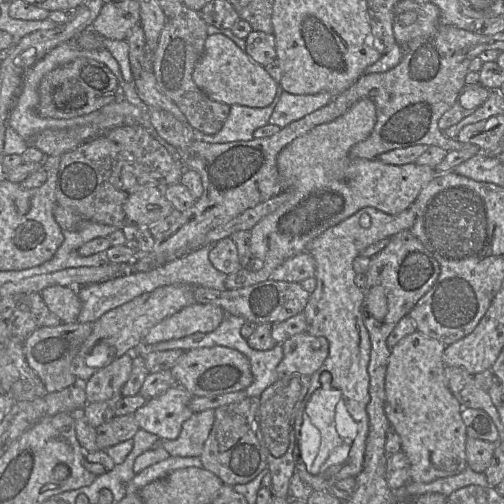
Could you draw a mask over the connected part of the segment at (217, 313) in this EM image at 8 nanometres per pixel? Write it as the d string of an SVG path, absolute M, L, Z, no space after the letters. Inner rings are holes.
M196 302L153 326L143 338L143 343L155 344L197 332L212 332L222 323L224 317L225 311L219 306Z

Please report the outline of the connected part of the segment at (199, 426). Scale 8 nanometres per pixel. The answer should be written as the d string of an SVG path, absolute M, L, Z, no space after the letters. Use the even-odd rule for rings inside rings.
M215 409L193 413L174 440L161 440L162 446L171 456L200 457L205 441L212 429Z

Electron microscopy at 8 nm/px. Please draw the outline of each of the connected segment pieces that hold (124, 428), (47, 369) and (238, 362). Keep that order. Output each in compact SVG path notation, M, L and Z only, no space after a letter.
M133 414L115 416L96 428L96 443L100 449L107 449L123 441L132 439L139 426Z
M74 322L39 327L24 341L24 353L28 364L40 377L48 392L60 391L77 383L78 379L70 372L70 366L81 345L91 334L93 324Z
M224 346L184 351L170 370L176 383L184 387L192 396L216 396L245 390L253 381L248 358L241 352Z

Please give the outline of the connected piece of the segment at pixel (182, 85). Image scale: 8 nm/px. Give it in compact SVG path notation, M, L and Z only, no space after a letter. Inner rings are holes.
M185 5L178 16L167 19L154 50L153 73L159 91L175 103L192 128L205 134L216 134L223 127L230 106L210 99L198 88L192 76L195 64L204 51L205 40L209 36L207 27L208 24L200 13Z

